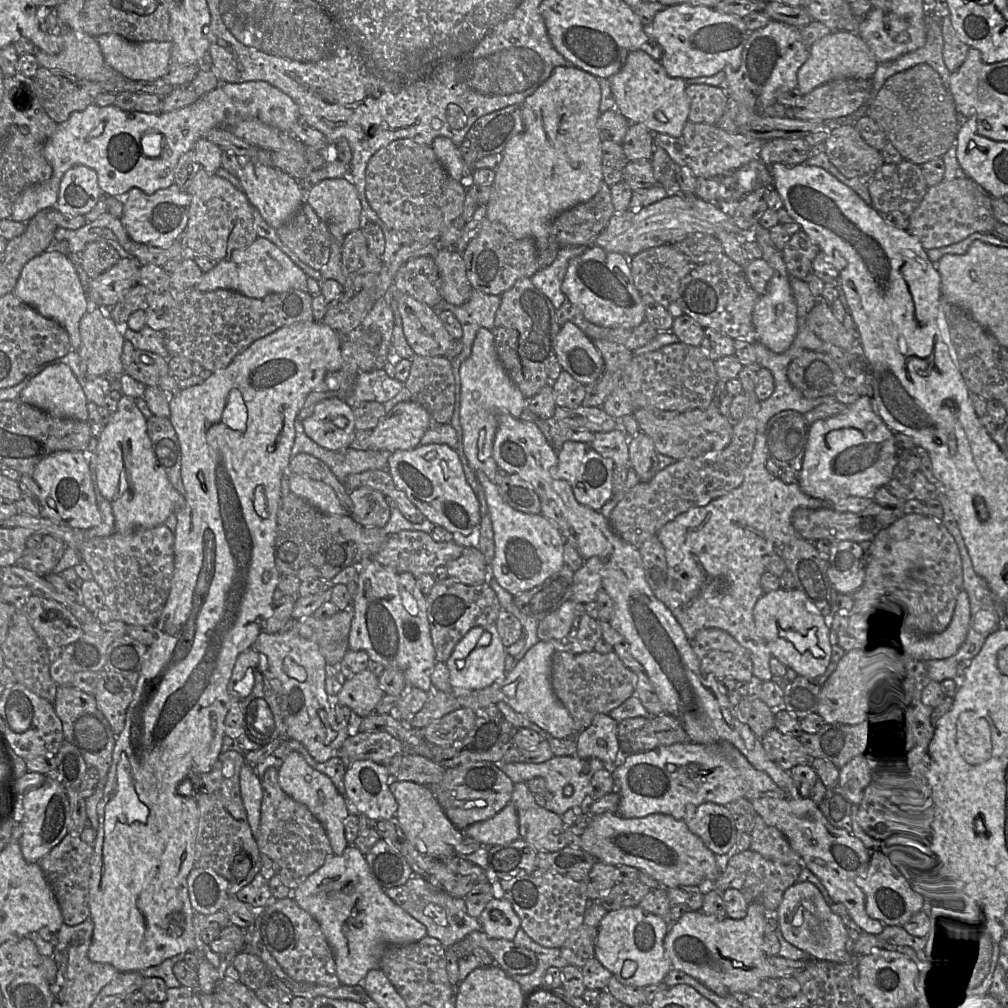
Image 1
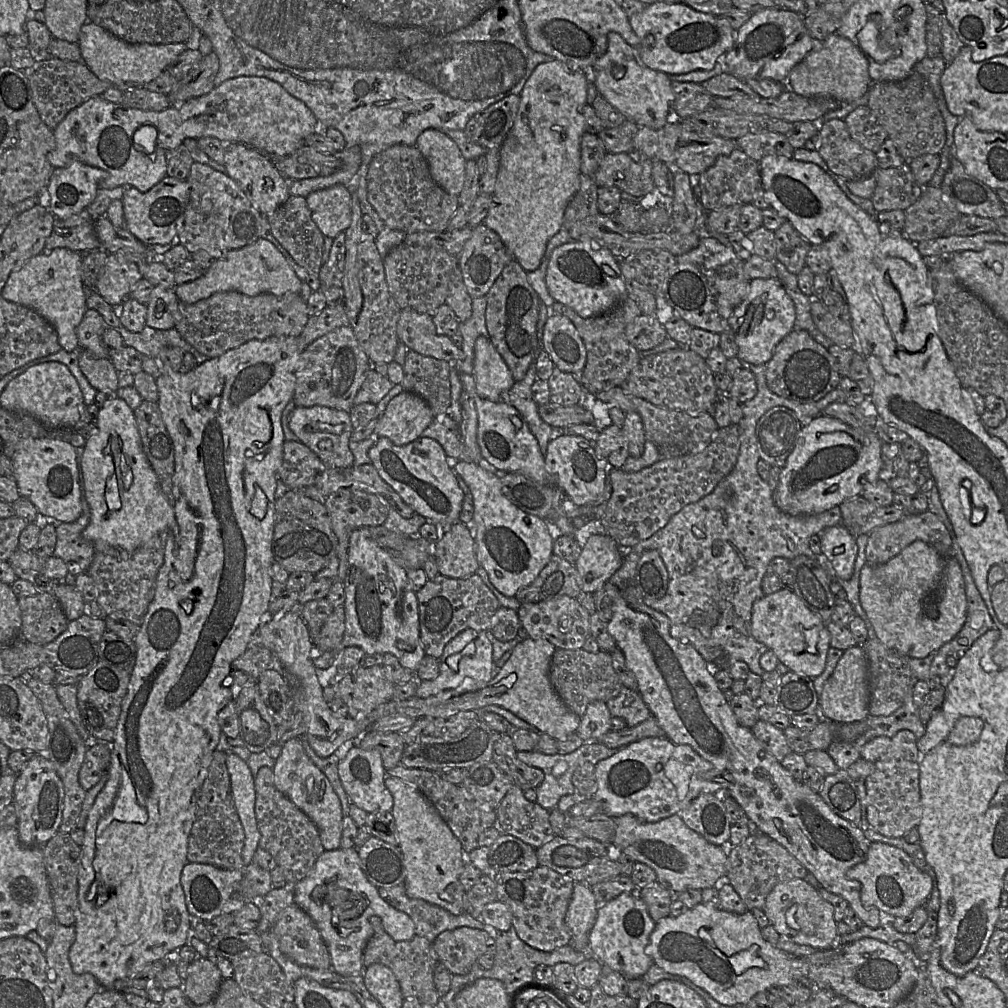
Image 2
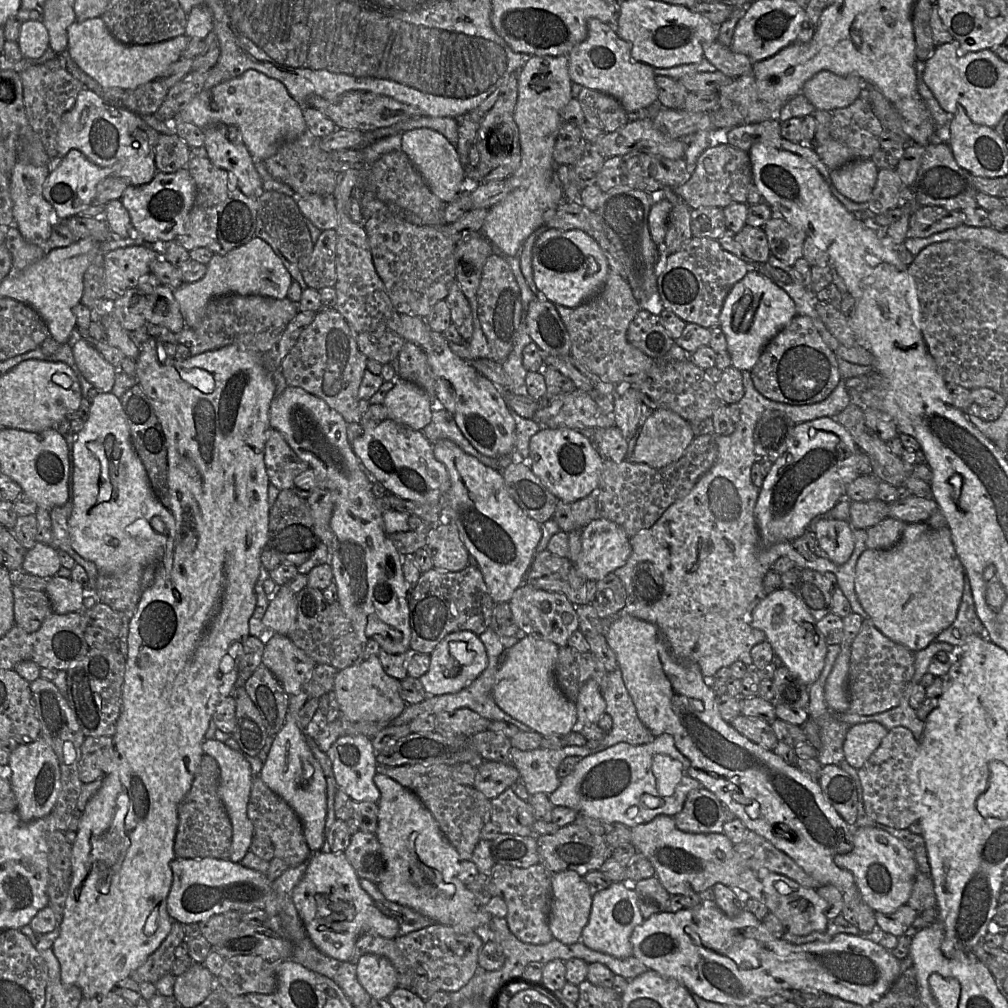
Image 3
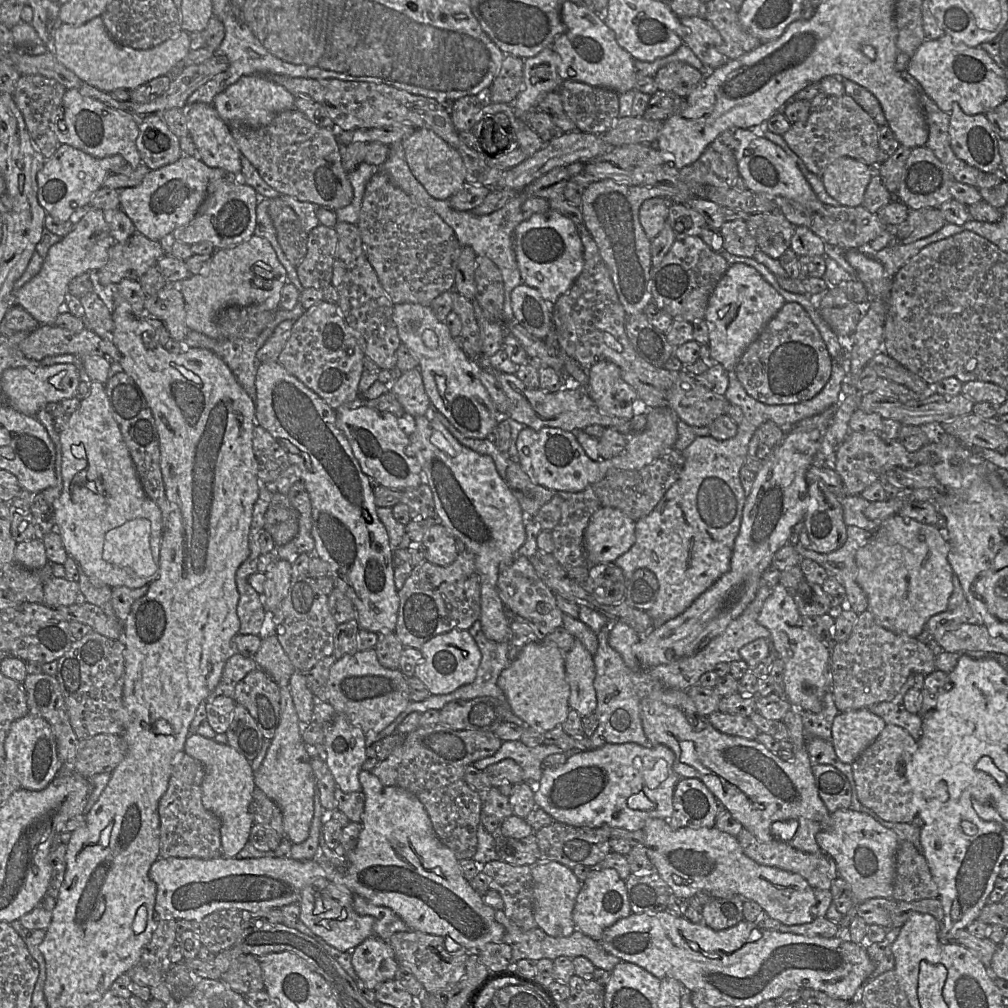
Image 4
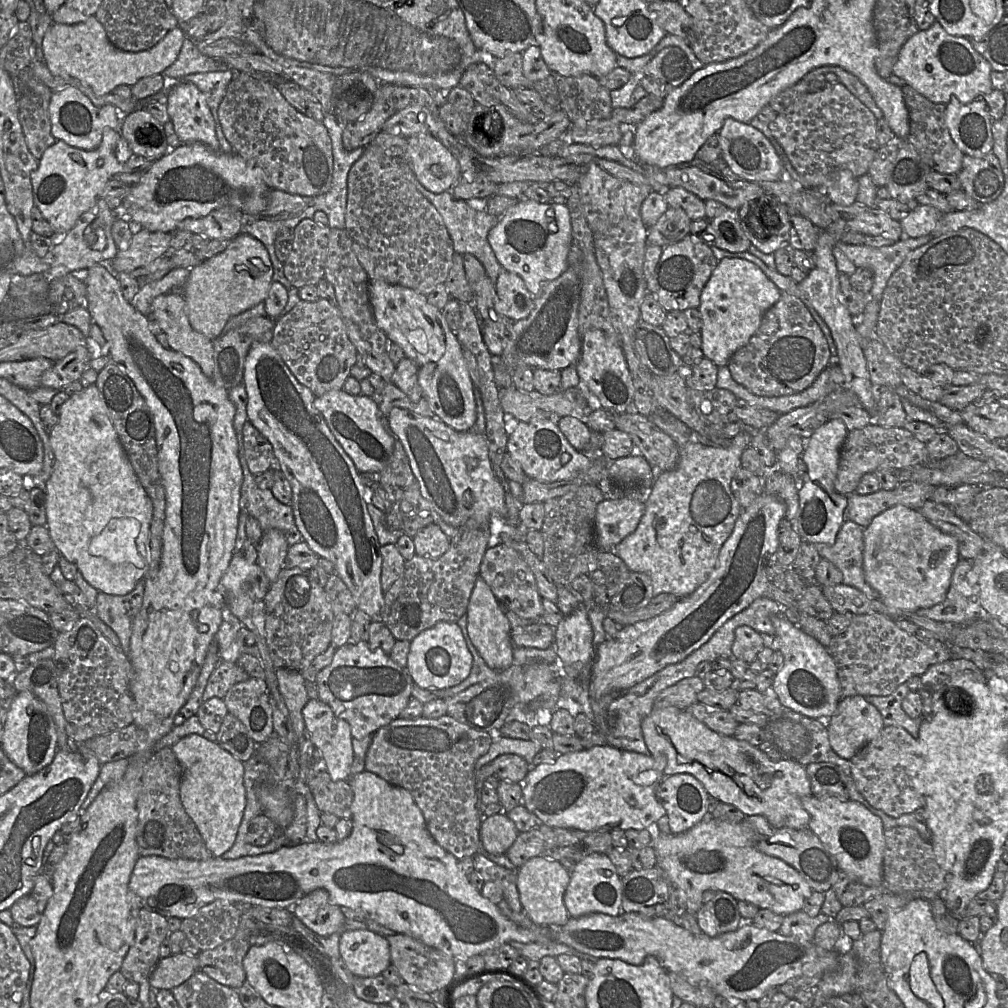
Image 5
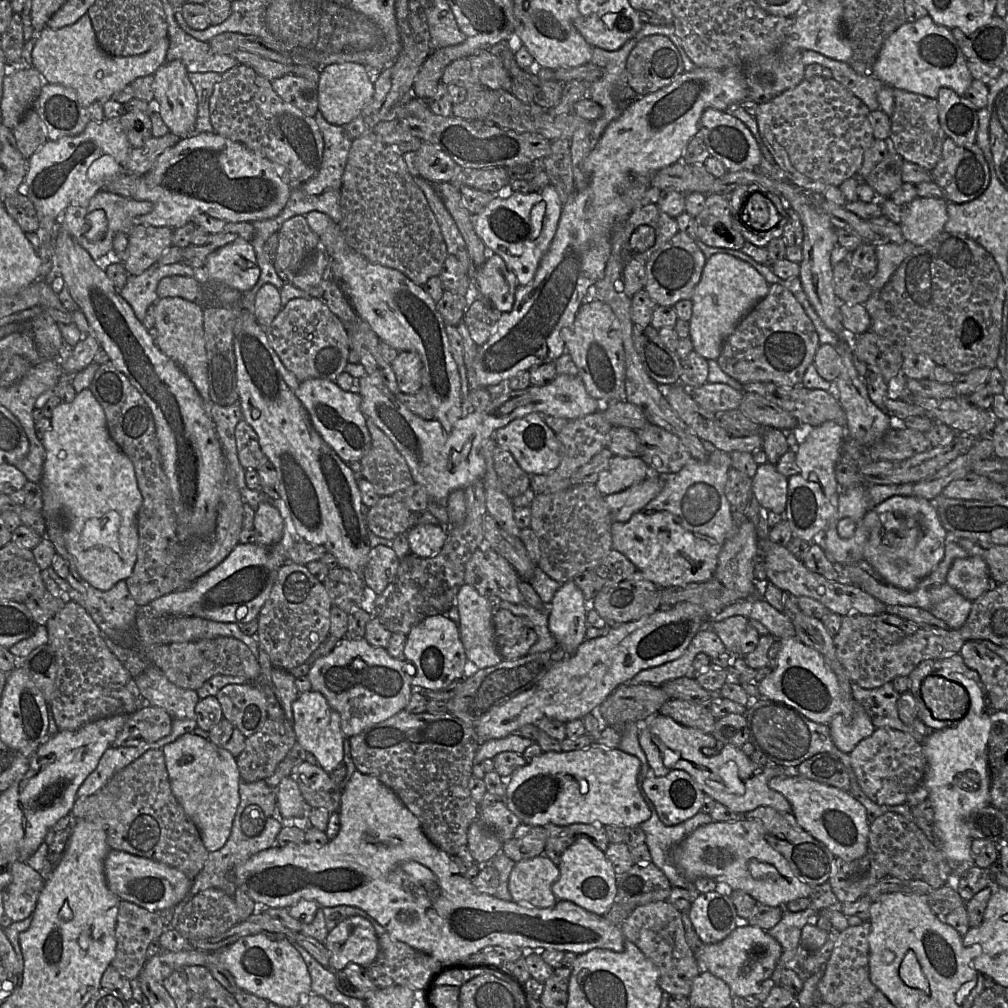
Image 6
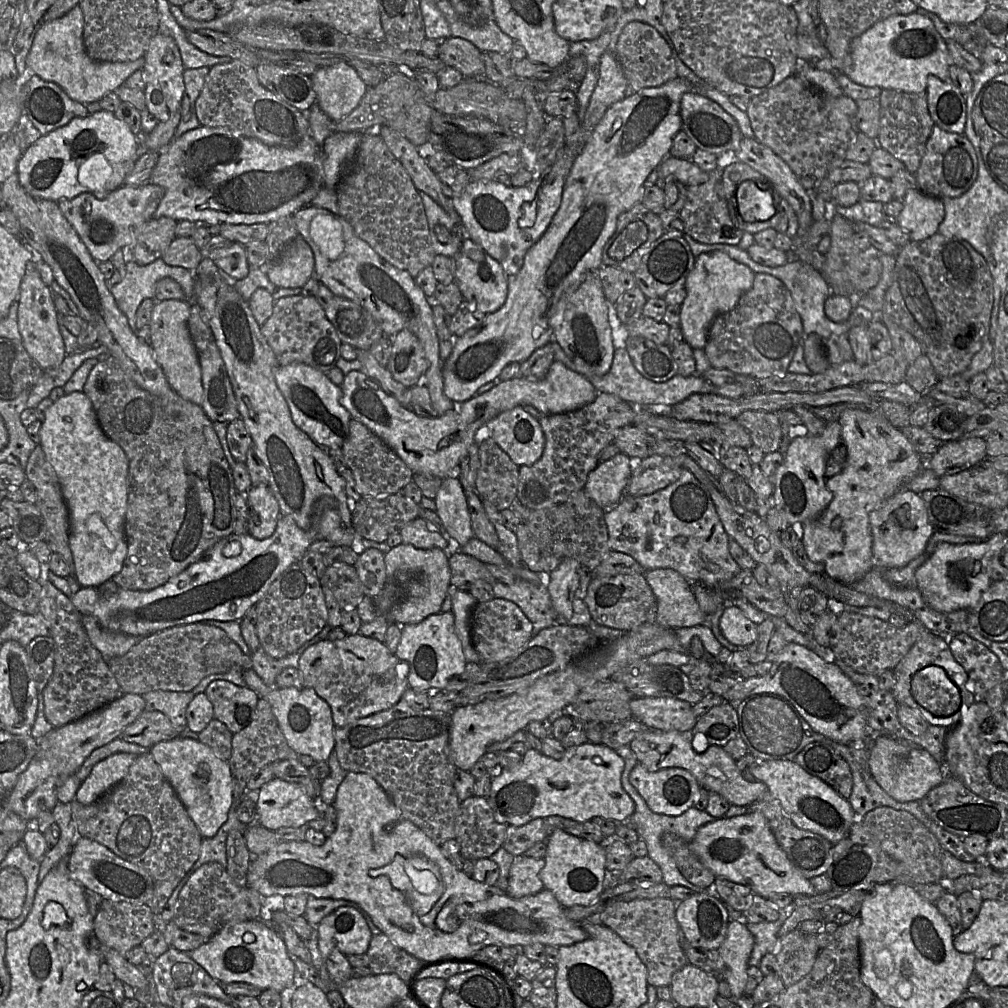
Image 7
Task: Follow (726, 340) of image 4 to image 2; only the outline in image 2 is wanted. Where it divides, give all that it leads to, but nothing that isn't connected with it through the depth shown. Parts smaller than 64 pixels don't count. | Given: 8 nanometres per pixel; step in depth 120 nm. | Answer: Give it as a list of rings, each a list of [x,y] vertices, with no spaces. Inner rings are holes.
[[[776,278],[752,279],[746,298],[734,309],[729,325],[738,346],[737,358],[744,364],[765,365],[777,344],[794,329],[795,306]]]

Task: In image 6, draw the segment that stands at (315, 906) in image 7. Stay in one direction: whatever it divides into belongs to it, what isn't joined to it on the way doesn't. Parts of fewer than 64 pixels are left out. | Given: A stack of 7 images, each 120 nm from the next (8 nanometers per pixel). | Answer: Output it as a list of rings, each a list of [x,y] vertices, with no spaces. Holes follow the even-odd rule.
[[[348,905],[321,907],[317,911],[312,923],[302,923],[300,933],[310,936],[324,944],[331,930],[333,930],[340,922],[352,916],[361,916],[368,920],[374,927],[378,936],[386,933],[385,929],[365,911]]]

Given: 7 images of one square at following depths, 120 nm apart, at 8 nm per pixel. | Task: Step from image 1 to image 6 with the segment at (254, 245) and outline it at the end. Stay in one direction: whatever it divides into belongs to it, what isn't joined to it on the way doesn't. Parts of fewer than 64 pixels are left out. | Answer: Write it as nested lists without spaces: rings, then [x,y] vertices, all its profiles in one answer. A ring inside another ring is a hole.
[[[237,240],[210,254],[201,270],[212,283],[240,292],[251,290],[260,276],[255,250],[250,241]]]

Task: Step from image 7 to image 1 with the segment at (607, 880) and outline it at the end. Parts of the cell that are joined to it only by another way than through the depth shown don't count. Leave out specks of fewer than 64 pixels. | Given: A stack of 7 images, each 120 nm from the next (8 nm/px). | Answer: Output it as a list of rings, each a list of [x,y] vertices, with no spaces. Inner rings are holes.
[[[638,906],[608,911],[598,927],[595,958],[624,985],[644,988],[661,983],[672,969],[664,948],[668,930],[664,920]]]

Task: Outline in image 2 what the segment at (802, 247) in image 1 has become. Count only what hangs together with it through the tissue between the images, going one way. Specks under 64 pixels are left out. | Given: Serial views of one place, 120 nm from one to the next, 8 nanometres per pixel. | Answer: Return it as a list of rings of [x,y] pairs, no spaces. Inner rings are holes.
[[[784,222],[775,234],[776,256],[791,273],[797,275],[806,266],[811,244],[790,224]]]

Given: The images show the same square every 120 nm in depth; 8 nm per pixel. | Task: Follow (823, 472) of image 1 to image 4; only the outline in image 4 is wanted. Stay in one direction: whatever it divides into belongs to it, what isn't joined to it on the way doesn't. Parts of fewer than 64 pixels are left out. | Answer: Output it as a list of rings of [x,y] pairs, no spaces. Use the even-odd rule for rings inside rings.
[[[818,430],[810,432],[787,432],[775,451],[764,459],[750,494],[747,496],[740,529],[734,541],[729,570],[704,591],[680,615],[661,626],[651,628],[633,645],[633,653],[643,669],[666,664],[682,657],[690,657],[703,649],[715,637],[722,634],[727,626],[737,619],[755,599],[763,573],[771,566],[775,553],[789,542],[793,527],[802,522],[809,504],[806,472],[813,464],[822,436]]]

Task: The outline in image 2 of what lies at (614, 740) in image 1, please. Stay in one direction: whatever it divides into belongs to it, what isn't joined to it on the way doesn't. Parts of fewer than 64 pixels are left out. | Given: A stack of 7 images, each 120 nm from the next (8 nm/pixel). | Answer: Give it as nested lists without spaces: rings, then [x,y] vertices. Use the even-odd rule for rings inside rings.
[[[593,701],[581,718],[576,733],[585,742],[600,742],[603,735],[611,731],[612,715],[603,701]]]

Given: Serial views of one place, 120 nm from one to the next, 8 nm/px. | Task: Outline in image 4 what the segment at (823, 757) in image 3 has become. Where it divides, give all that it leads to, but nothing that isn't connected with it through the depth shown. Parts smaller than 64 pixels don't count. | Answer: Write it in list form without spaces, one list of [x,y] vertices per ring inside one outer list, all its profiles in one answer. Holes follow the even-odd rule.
[[[828,690],[824,697],[823,708],[819,713],[801,712],[806,737],[831,740],[833,721],[839,713],[840,711],[835,705],[832,691]]]

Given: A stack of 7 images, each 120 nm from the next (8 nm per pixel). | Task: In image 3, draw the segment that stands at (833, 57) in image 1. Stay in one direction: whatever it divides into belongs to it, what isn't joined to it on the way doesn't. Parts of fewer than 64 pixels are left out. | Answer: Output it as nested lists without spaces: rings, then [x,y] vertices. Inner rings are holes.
[[[823,70],[804,83],[801,93],[815,109],[832,112],[852,104],[863,87],[864,81],[857,76],[840,76]]]

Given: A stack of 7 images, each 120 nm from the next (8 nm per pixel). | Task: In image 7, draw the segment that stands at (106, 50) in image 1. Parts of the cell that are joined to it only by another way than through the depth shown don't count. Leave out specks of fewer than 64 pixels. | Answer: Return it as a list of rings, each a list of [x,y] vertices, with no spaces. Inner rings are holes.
[[[75,6],[63,17],[35,27],[34,40],[26,58],[32,74],[53,82],[74,101],[82,104],[99,102],[103,96],[115,92],[145,64],[144,57],[132,62],[98,62],[91,59],[83,42],[84,17],[80,6]]]

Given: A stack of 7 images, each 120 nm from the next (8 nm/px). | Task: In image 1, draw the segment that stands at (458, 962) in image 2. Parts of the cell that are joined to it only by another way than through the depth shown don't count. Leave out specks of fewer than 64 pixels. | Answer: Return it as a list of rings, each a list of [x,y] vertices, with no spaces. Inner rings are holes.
[[[473,931],[451,946],[459,959],[472,954],[476,947],[489,952],[494,962],[509,975],[531,974],[537,967],[537,957],[531,950],[517,946],[512,940],[494,938],[484,931]]]

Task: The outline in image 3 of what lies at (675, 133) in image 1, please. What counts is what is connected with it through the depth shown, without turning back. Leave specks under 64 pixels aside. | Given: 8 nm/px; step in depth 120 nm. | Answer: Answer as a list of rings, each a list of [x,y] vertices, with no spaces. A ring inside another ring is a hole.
[[[590,18],[587,22],[587,30],[586,38],[567,54],[569,75],[572,82],[611,95],[621,103],[626,112],[638,112],[658,101],[654,67],[635,61],[631,57],[629,43],[620,38],[610,25],[602,23],[597,18]]]

